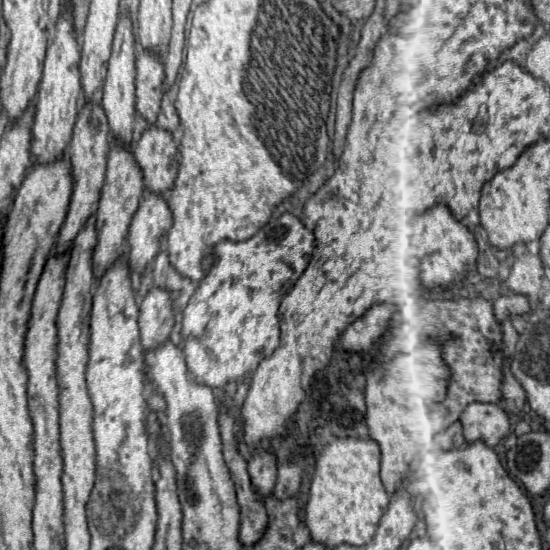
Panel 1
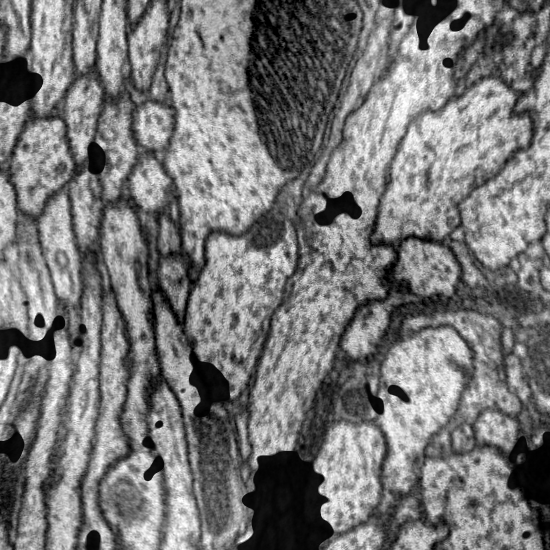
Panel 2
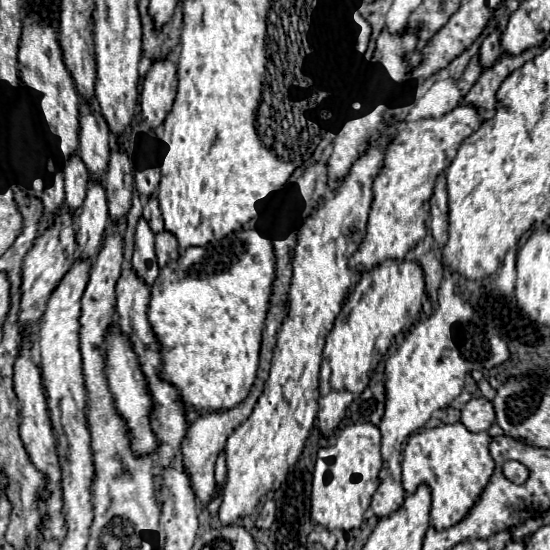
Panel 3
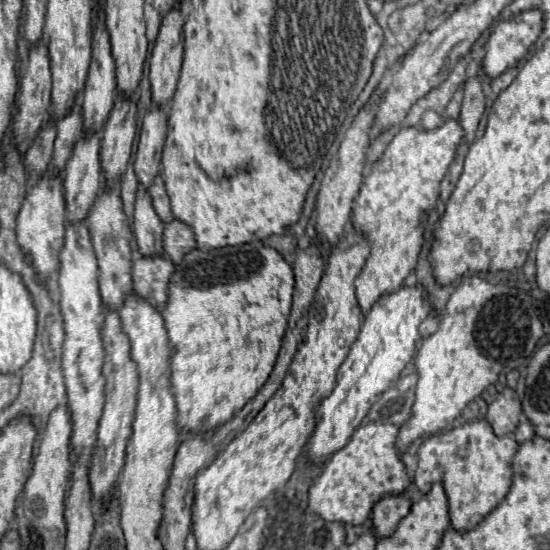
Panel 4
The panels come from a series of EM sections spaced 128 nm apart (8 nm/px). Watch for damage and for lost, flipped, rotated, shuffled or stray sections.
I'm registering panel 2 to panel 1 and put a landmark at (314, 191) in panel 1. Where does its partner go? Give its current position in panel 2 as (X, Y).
(301, 186)

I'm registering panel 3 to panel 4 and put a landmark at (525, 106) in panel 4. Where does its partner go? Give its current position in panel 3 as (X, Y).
(526, 98)

